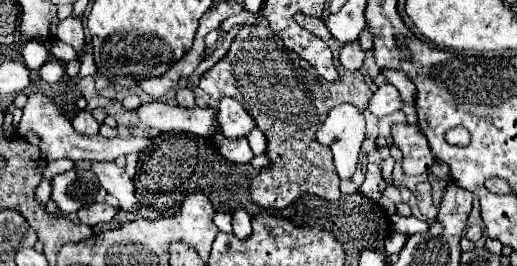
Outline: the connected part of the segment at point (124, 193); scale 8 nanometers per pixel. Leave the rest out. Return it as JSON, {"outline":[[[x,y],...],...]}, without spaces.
{"outline":[[[94,160],[90,170],[100,180],[100,186],[106,188],[112,196],[118,198],[122,210],[126,210],[126,212],[138,210],[138,204],[136,204],[136,198],[134,198],[134,184],[132,184],[130,176],[124,172],[124,168],[120,168],[116,162]]]}

